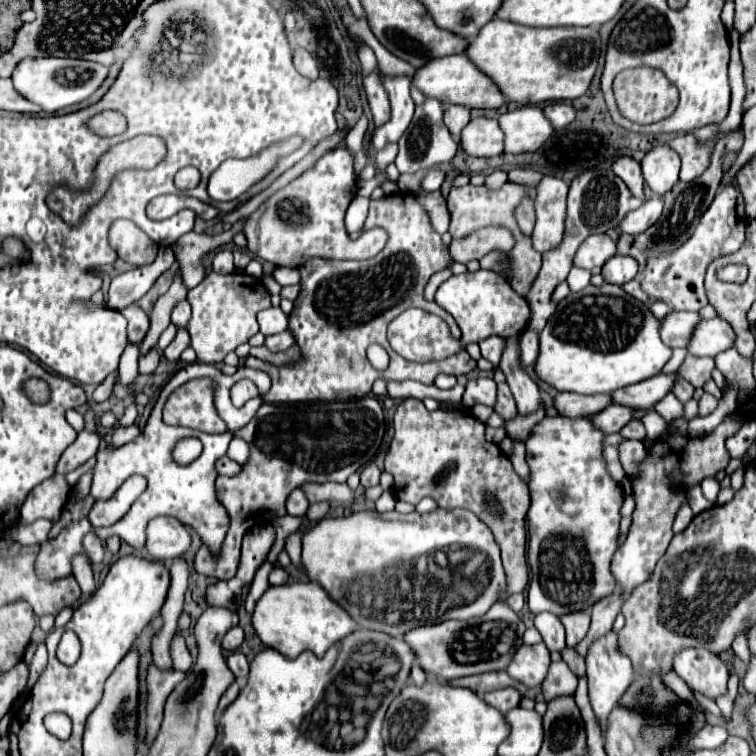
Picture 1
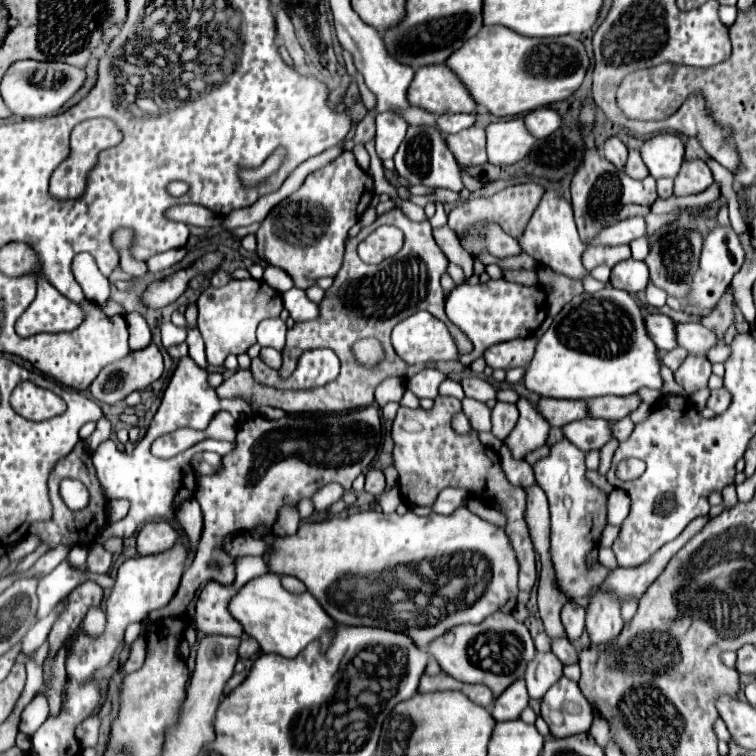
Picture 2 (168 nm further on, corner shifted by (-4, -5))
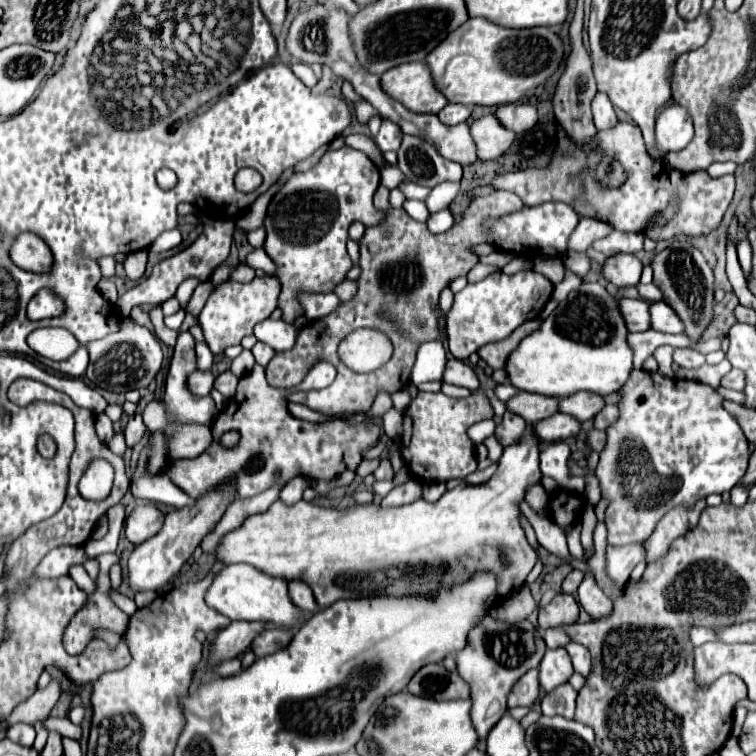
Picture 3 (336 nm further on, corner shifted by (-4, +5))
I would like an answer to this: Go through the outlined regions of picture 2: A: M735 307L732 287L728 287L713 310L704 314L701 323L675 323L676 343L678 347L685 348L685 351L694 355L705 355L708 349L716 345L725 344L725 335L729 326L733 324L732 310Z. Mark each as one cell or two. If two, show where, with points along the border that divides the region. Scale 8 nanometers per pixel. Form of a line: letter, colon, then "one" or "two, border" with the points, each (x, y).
A: two, border (701, 323), (715, 336), (717, 344)

